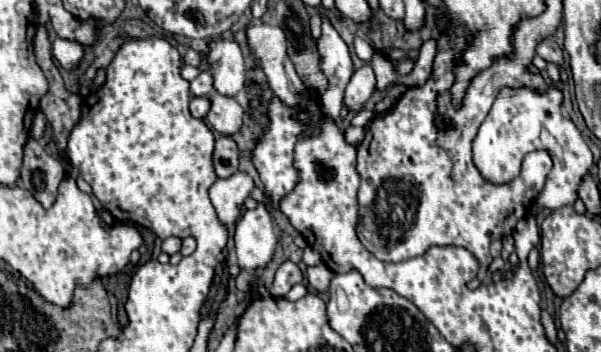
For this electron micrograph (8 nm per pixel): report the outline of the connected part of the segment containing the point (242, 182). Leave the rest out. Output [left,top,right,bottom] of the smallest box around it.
[209,172,253,224]

